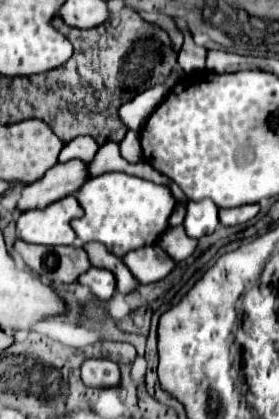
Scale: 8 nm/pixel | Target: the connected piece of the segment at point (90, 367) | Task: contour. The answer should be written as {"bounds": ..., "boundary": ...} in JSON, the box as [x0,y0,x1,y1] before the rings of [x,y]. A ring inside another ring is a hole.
{"bounds":[82,359,120,387],"boundary":[[[86,359],[82,363],[82,381],[88,387],[116,387],[120,385],[118,365],[110,359]]]}

